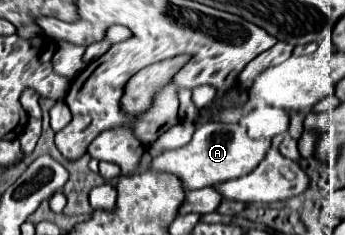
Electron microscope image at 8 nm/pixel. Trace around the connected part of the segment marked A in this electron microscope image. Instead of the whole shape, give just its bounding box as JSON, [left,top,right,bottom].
[151,123,271,191]

